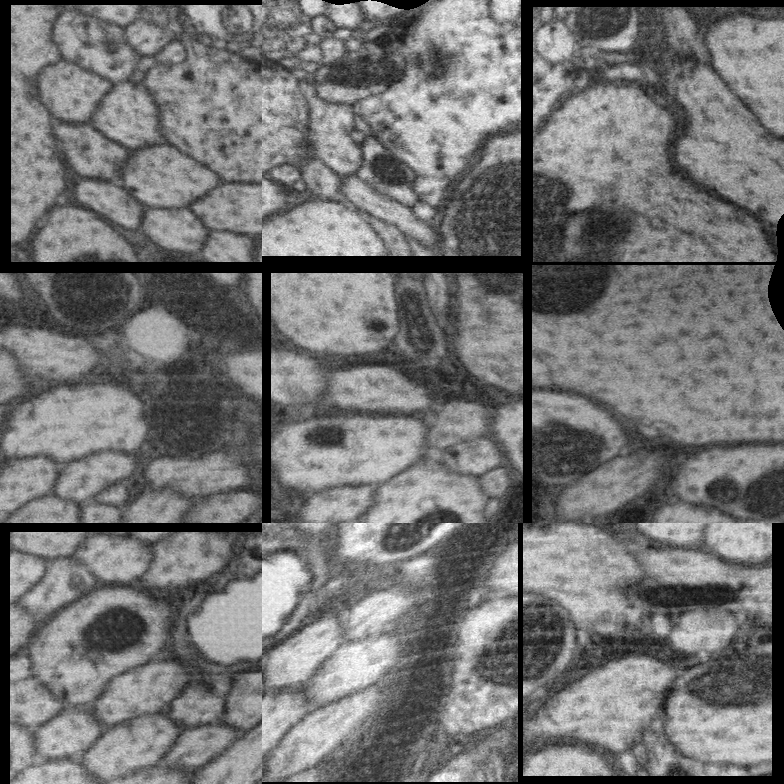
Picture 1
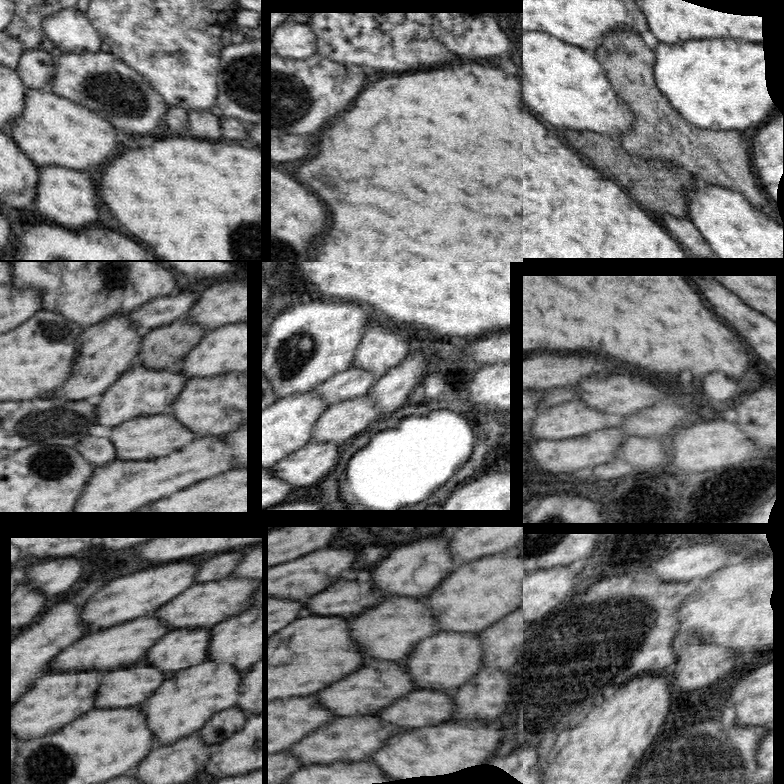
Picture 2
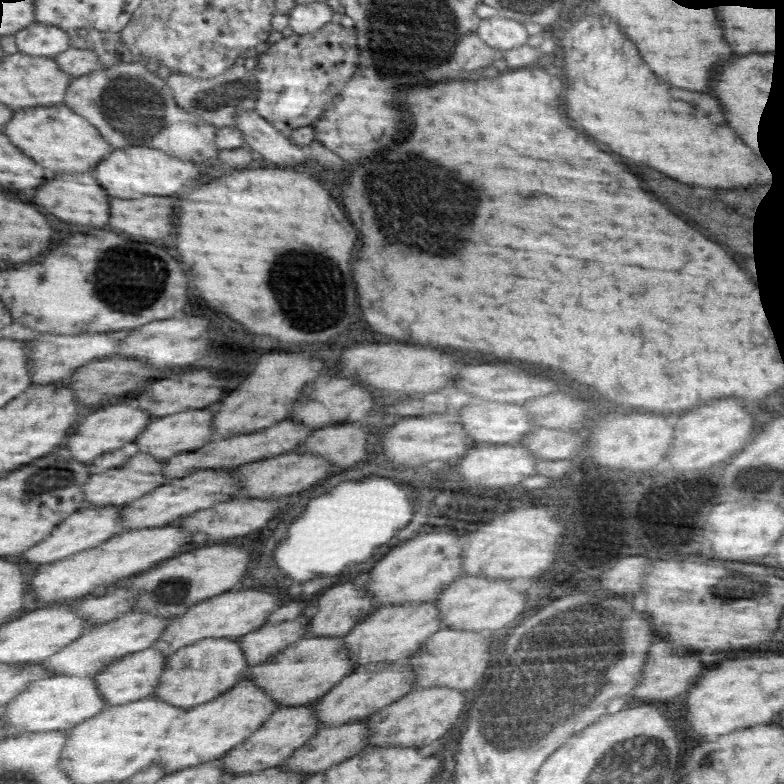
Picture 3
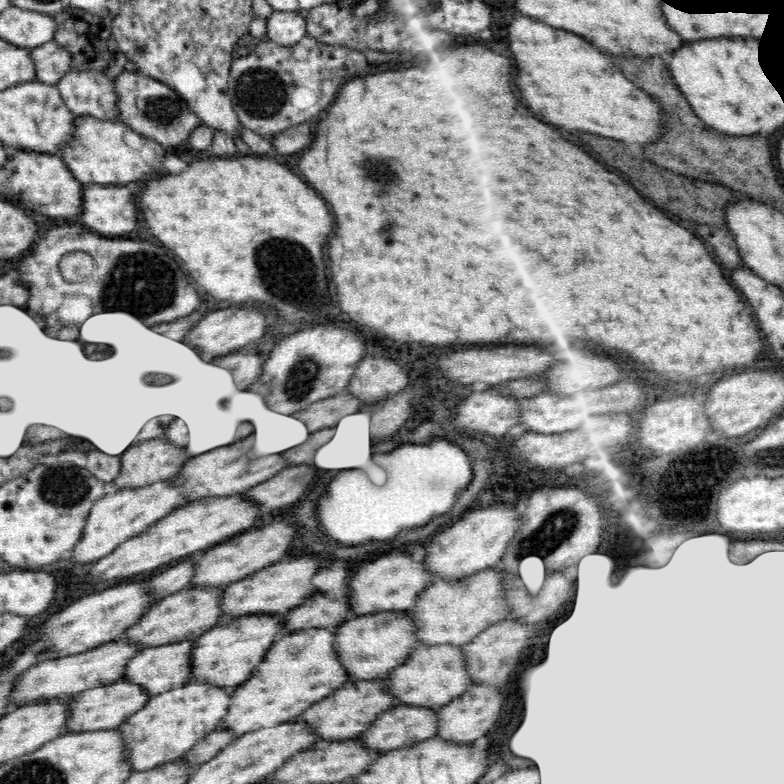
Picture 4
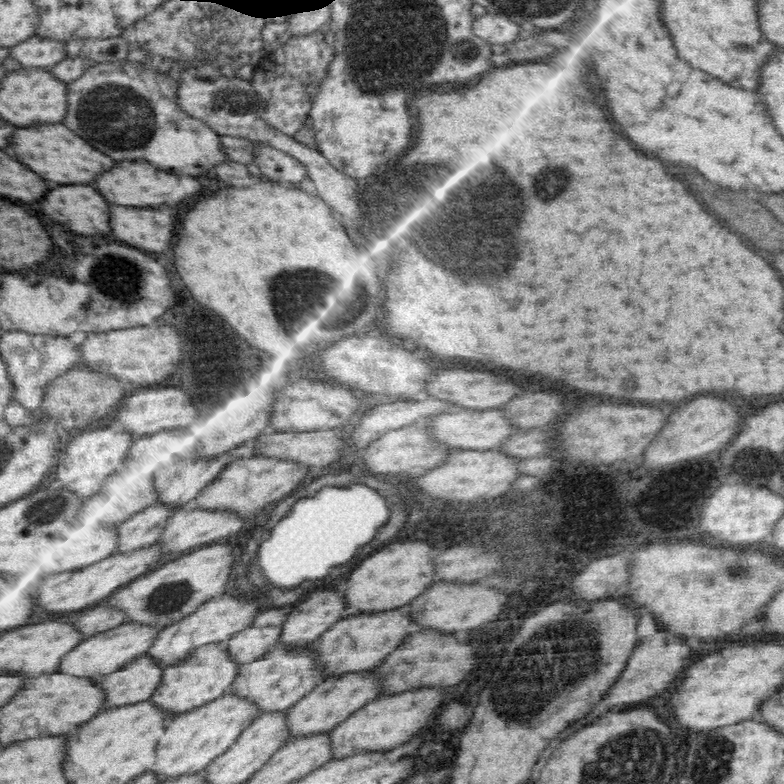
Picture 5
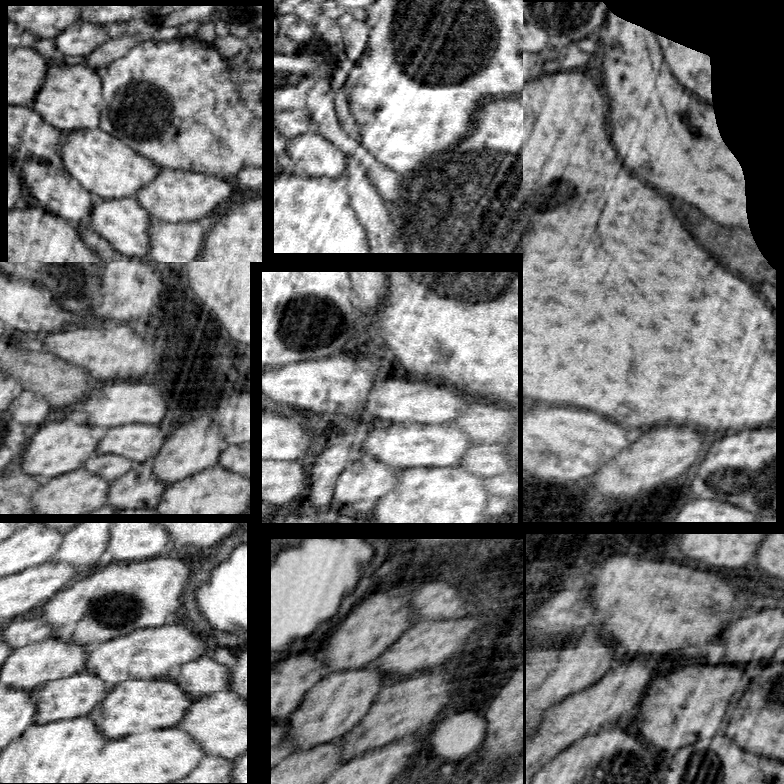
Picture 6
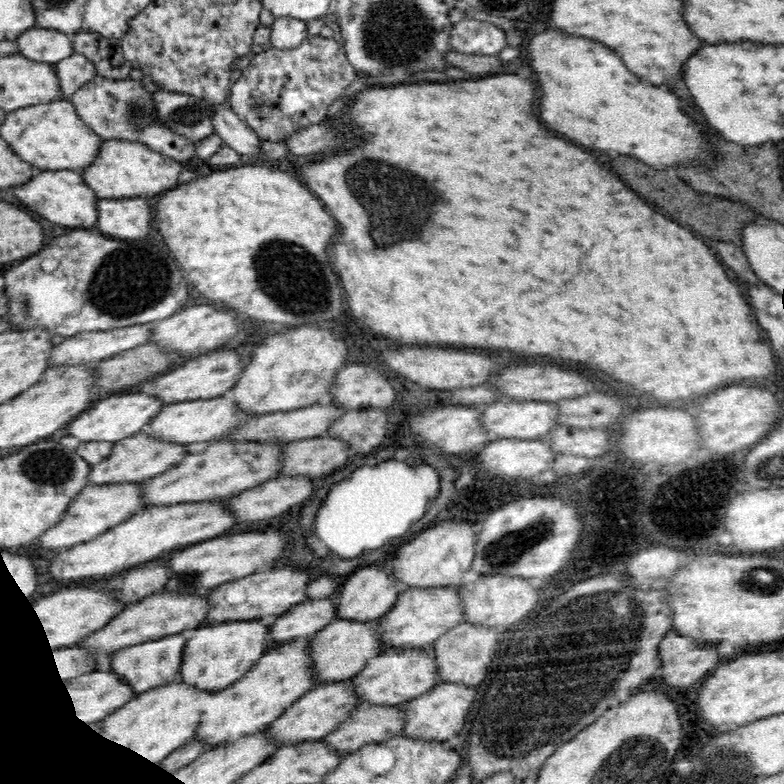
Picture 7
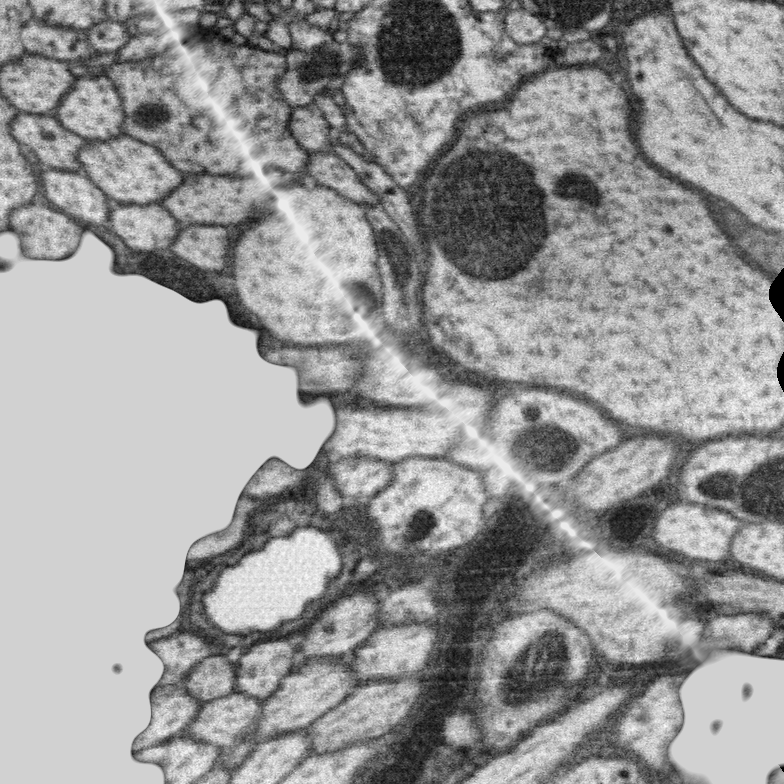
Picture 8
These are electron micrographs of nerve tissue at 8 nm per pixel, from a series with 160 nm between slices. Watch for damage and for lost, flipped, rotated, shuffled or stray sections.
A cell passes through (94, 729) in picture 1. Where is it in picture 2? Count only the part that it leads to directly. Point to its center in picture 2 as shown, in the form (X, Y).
(176, 651)

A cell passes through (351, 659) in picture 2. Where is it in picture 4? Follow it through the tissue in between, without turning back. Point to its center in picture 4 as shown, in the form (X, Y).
(303, 668)

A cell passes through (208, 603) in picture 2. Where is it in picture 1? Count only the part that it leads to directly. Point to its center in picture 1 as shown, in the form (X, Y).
(25, 703)

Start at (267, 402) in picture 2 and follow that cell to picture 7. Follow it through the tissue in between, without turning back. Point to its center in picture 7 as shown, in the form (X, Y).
(180, 424)

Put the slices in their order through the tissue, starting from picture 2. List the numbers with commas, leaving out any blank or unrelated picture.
2, 4, 7, 3, 5, 6, 8, 1

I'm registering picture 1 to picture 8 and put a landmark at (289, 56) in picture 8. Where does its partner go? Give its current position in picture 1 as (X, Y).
(294, 71)

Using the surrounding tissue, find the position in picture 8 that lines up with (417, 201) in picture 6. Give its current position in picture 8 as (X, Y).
(406, 199)

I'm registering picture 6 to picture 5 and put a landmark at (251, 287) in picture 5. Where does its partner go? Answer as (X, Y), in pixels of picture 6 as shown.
(234, 284)

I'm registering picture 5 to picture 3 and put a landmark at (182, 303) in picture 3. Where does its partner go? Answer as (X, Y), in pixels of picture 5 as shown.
(169, 305)

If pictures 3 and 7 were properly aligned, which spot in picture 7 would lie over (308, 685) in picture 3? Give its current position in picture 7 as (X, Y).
(315, 678)

